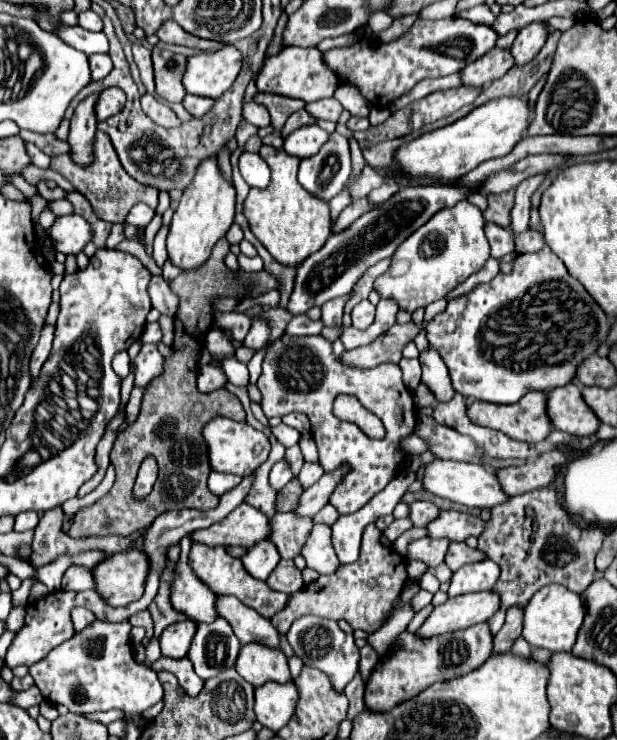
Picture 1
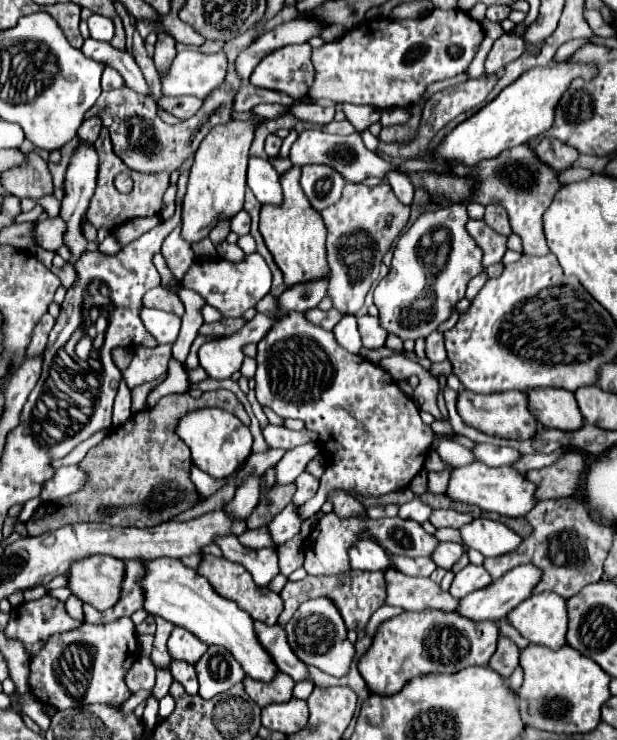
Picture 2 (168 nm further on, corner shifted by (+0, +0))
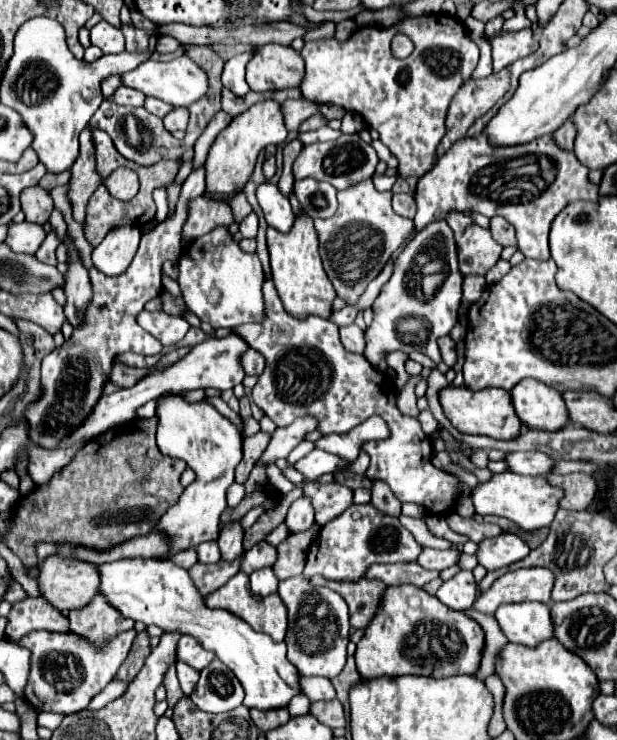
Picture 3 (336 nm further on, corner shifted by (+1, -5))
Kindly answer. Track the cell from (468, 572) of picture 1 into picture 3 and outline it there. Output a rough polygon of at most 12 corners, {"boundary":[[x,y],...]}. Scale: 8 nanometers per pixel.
{"boundary":[[459,571],[437,591],[437,599],[455,611],[477,599],[473,573]]}

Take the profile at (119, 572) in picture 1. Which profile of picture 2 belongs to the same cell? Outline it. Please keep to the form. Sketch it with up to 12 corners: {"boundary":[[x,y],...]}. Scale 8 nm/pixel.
{"boundary":[[124,562],[70,564],[68,588],[98,610],[120,598]]}

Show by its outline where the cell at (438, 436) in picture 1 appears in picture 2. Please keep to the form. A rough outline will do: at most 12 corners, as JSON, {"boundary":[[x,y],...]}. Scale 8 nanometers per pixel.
{"boundary":[[476,444],[476,458],[488,466],[514,464],[520,452],[492,444]]}

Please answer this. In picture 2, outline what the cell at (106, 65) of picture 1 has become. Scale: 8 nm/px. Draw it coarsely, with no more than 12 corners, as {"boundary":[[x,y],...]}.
{"boundary":[[106,66],[102,74],[104,90],[124,88],[122,76]]}

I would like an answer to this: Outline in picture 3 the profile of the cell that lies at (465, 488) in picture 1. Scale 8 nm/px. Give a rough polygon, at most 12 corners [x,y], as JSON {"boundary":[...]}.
{"boundary":[[495,473],[471,491],[479,515],[547,527],[563,497],[545,477]]}

